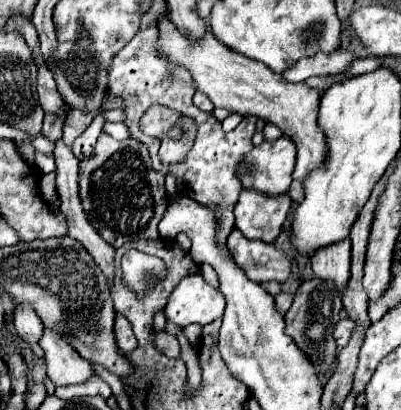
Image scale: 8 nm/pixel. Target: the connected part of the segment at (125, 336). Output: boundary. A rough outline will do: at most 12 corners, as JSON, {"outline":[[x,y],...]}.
{"outline":[[121,313],[115,317],[115,341],[121,351],[137,347],[133,327]]}

